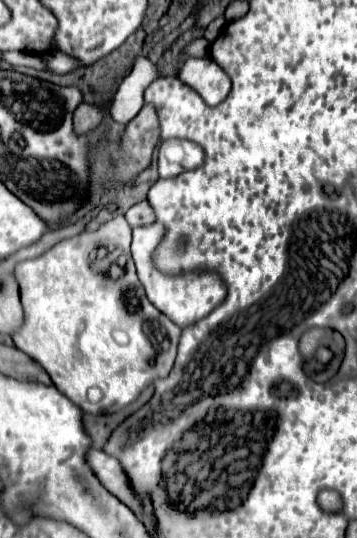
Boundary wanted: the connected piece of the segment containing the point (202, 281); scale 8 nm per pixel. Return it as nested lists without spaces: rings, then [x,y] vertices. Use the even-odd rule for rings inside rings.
[[[149,224],[149,226],[137,226],[133,228],[133,242],[131,242],[131,252],[133,252],[133,260],[137,266],[137,276],[145,288],[147,298],[151,300],[153,306],[157,306],[157,310],[161,310],[167,318],[171,318],[177,326],[185,328],[197,320],[201,320],[203,316],[207,316],[215,304],[221,304],[225,298],[225,286],[221,282],[221,278],[213,272],[203,272],[203,274],[181,274],[181,276],[163,276],[161,272],[157,272],[151,264],[151,254],[155,250],[155,246],[159,244],[161,236],[163,236],[165,228],[161,224]]]

